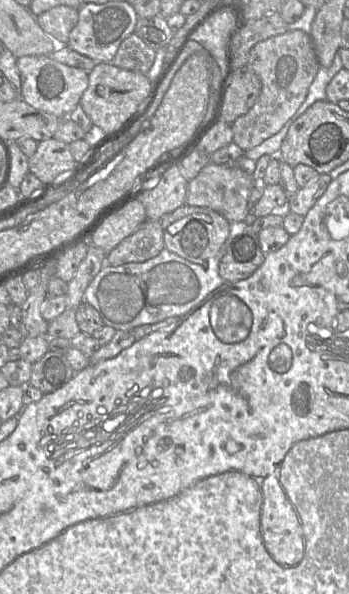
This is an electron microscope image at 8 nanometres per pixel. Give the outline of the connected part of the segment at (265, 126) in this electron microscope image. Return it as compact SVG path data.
M302 30L287 31L257 43L247 63L261 81L261 92L250 110L232 124L233 142L243 151L260 145L278 133L307 97L320 67L311 36Z

